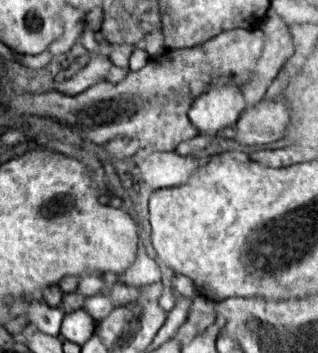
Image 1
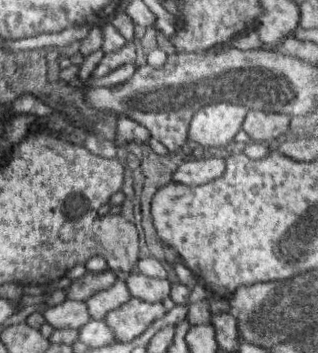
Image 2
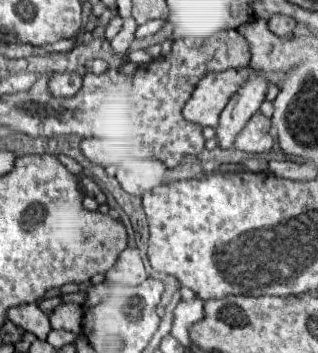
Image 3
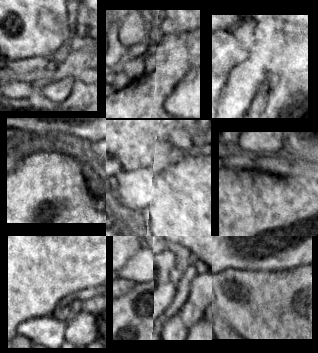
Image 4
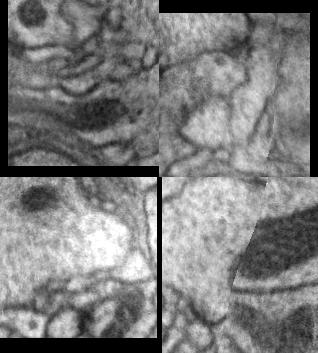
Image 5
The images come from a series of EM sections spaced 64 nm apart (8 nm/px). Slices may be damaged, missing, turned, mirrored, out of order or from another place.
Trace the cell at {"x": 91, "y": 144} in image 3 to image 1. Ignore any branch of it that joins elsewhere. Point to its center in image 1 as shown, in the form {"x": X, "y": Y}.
{"x": 123, "y": 147}

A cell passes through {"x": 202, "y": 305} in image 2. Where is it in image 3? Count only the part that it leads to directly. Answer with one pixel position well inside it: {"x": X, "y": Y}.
{"x": 172, "y": 349}

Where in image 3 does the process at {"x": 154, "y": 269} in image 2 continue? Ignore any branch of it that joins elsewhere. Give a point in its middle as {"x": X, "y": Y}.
{"x": 129, "y": 270}

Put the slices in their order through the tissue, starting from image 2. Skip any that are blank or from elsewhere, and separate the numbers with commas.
2, 1, 5, 4, 3

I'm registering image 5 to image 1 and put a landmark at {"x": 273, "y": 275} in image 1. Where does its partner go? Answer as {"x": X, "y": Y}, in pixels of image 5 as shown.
{"x": 271, "y": 270}

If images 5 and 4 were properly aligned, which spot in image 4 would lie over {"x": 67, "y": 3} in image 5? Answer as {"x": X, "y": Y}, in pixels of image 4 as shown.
{"x": 42, "y": 15}

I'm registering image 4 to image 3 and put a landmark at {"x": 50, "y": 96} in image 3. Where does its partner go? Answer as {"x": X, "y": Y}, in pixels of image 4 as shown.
{"x": 42, "y": 104}

